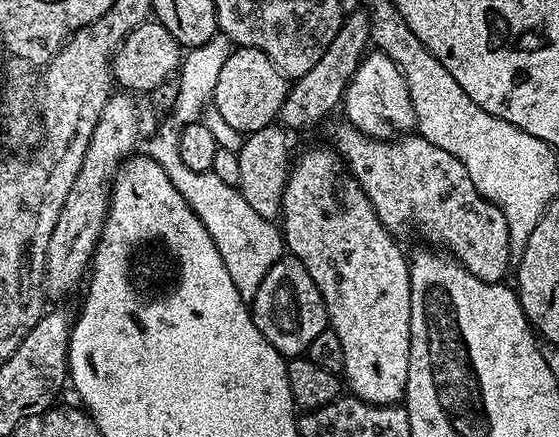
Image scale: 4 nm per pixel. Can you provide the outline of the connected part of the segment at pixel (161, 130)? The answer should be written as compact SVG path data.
M216 32L213 39L204 45L192 45L182 54L177 82L179 90L175 93L175 102L171 105L171 114L160 123L151 137L149 156L165 171L169 183L189 203L191 210L201 219L205 231L213 239L217 251L244 303L250 303L257 295L257 287L261 287L261 279L269 275L269 271L285 256L283 234L274 220L267 220L253 211L239 193L236 186L221 183L215 173L189 171L181 160L179 140L181 131L186 125L200 120L204 110L214 98L217 79L221 75L221 67L225 67L225 59L229 59L233 44L222 32Z

